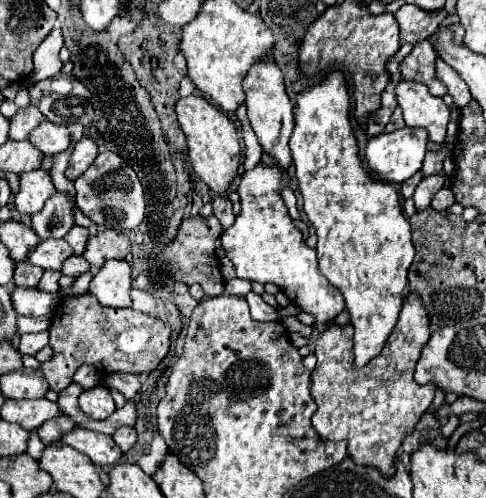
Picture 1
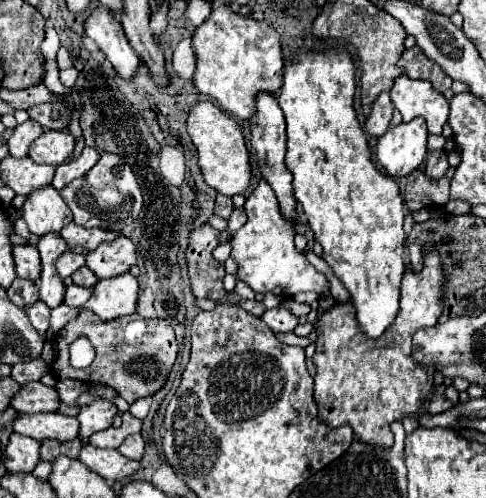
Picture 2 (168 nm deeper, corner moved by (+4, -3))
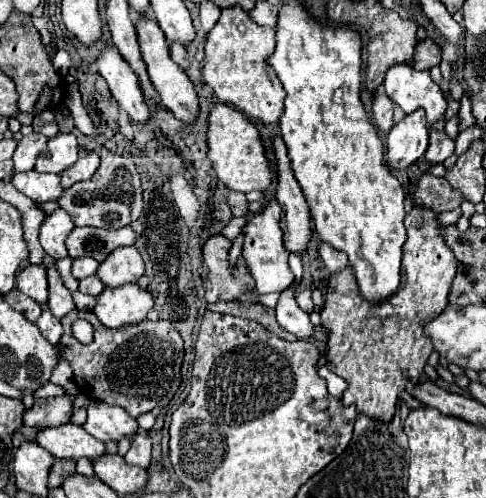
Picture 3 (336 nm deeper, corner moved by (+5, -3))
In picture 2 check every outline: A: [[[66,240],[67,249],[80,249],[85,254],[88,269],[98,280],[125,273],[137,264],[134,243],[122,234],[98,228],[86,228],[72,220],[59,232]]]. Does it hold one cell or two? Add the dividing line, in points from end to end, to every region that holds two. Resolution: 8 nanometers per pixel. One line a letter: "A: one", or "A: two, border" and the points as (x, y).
A: two, border (118, 235), (112, 240), (100, 242), (87, 252)

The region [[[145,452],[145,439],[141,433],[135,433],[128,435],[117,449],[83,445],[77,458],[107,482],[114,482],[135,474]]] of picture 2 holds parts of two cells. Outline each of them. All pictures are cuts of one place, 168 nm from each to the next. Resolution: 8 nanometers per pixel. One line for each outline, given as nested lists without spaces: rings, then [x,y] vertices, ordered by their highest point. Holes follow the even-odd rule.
[[[141,433],[128,435],[120,446],[117,447],[117,451],[120,451],[124,457],[139,462],[144,456],[144,453],[147,452],[145,439]]]
[[[91,444],[83,445],[77,458],[107,482],[130,477],[139,469],[138,462],[124,457],[117,449],[104,449]]]

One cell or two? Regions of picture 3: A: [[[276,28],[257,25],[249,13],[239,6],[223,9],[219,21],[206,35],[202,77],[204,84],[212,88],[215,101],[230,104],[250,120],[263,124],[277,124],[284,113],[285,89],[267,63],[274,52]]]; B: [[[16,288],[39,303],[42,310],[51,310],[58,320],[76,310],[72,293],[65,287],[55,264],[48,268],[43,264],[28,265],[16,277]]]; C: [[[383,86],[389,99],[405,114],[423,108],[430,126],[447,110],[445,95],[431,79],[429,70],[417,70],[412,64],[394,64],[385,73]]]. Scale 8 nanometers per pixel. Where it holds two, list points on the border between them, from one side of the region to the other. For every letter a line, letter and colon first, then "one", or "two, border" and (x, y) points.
A: one
B: two, border (46, 268), (47, 288), (48, 308)
C: one

